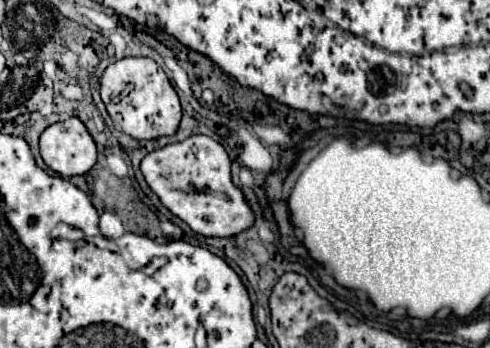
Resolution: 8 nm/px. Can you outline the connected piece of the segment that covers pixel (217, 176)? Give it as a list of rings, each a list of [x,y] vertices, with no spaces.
[[[192,135],[180,143],[152,151],[152,155],[142,159],[140,169],[162,205],[200,235],[234,237],[254,223],[254,211],[230,179],[230,157],[226,149],[206,135]]]

